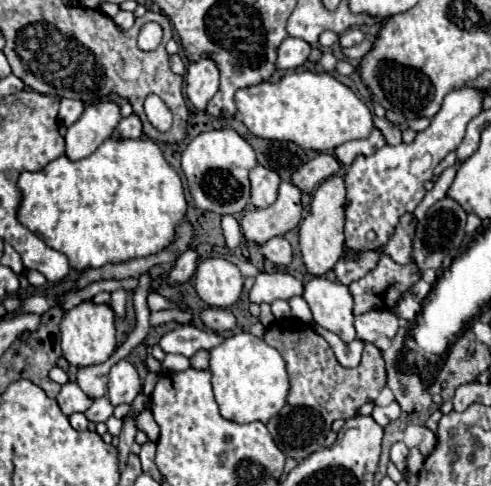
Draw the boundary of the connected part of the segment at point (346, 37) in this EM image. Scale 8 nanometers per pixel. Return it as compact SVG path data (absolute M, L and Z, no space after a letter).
M350 28L350 30L346 30L346 32L340 36L340 44L342 44L344 48L350 48L350 46L360 44L364 38L366 38L366 36L362 34L362 30L358 30L358 28Z

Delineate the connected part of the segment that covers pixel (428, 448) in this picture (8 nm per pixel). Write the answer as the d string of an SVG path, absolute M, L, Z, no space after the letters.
M424 428L424 438L422 438L422 442L420 442L420 452L424 454L424 456L428 456L432 450L434 450L434 444L436 444L436 438L434 438L434 432L432 430L428 430L428 428Z

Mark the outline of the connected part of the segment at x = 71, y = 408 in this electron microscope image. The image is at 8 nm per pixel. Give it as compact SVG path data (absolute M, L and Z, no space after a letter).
M76 382L64 384L56 400L60 404L60 410L66 416L70 416L74 412L86 412L88 406L94 402L92 398L88 398L88 394L84 394L84 390L80 390L80 386L76 386Z

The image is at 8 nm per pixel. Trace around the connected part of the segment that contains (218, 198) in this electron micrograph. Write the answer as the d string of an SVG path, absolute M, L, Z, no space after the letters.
M232 128L198 134L182 152L182 172L196 208L204 212L240 214L250 204L248 172L258 164L254 148Z

